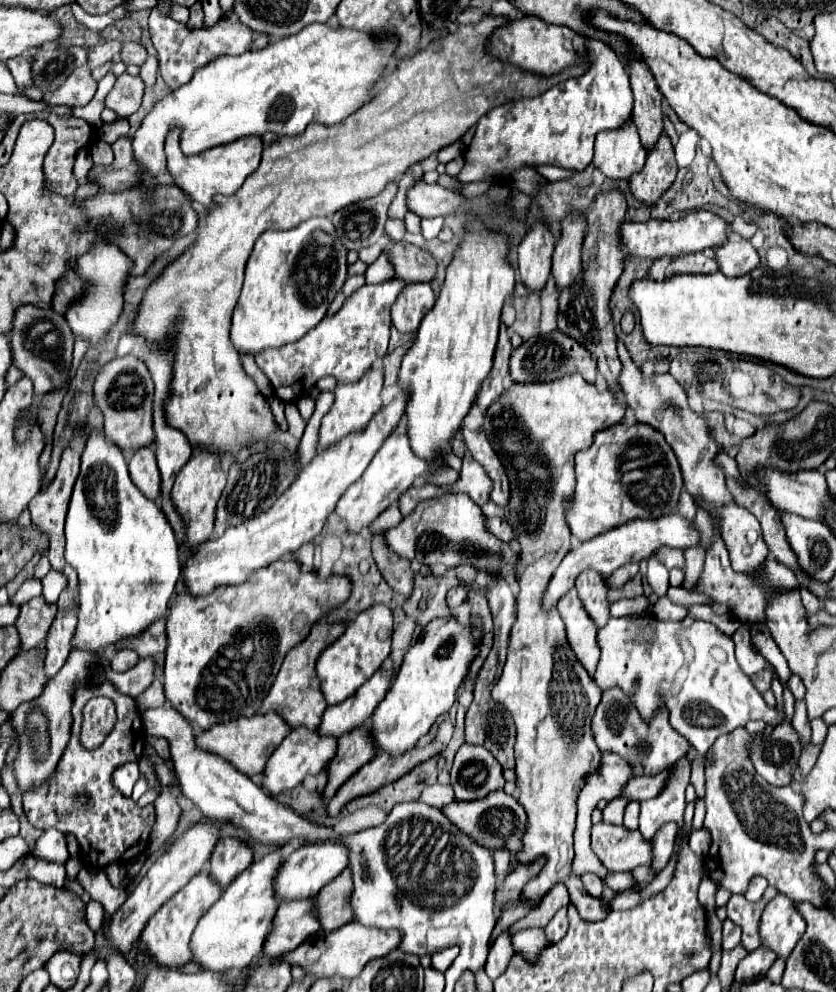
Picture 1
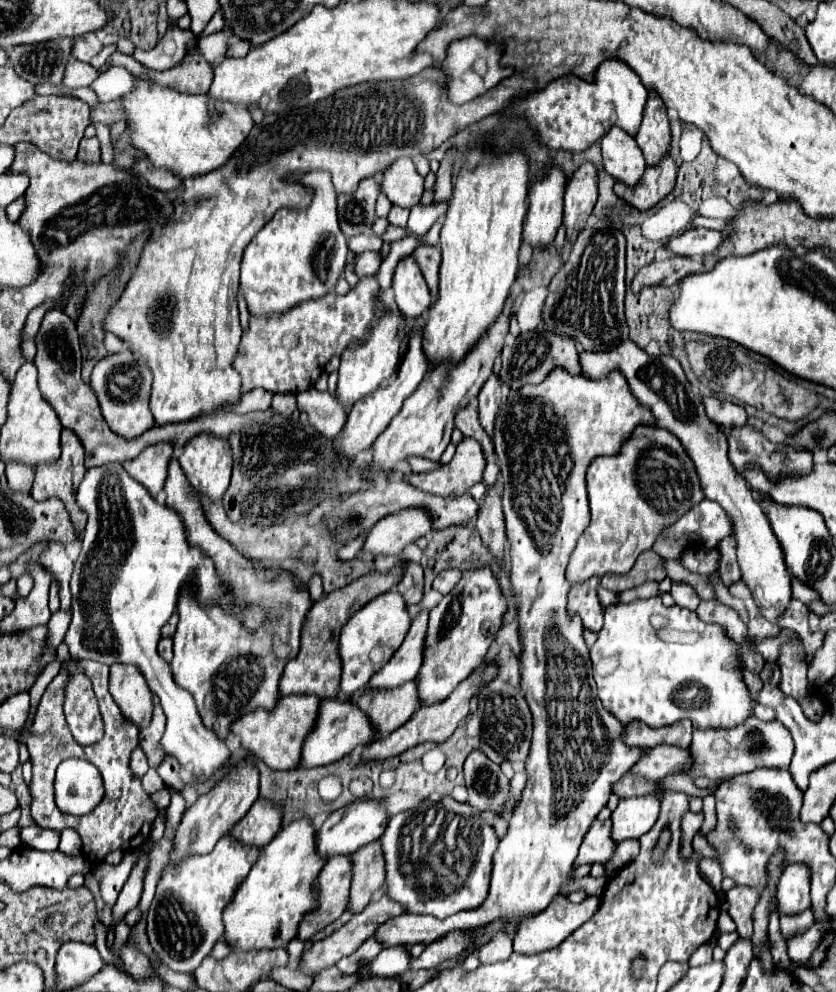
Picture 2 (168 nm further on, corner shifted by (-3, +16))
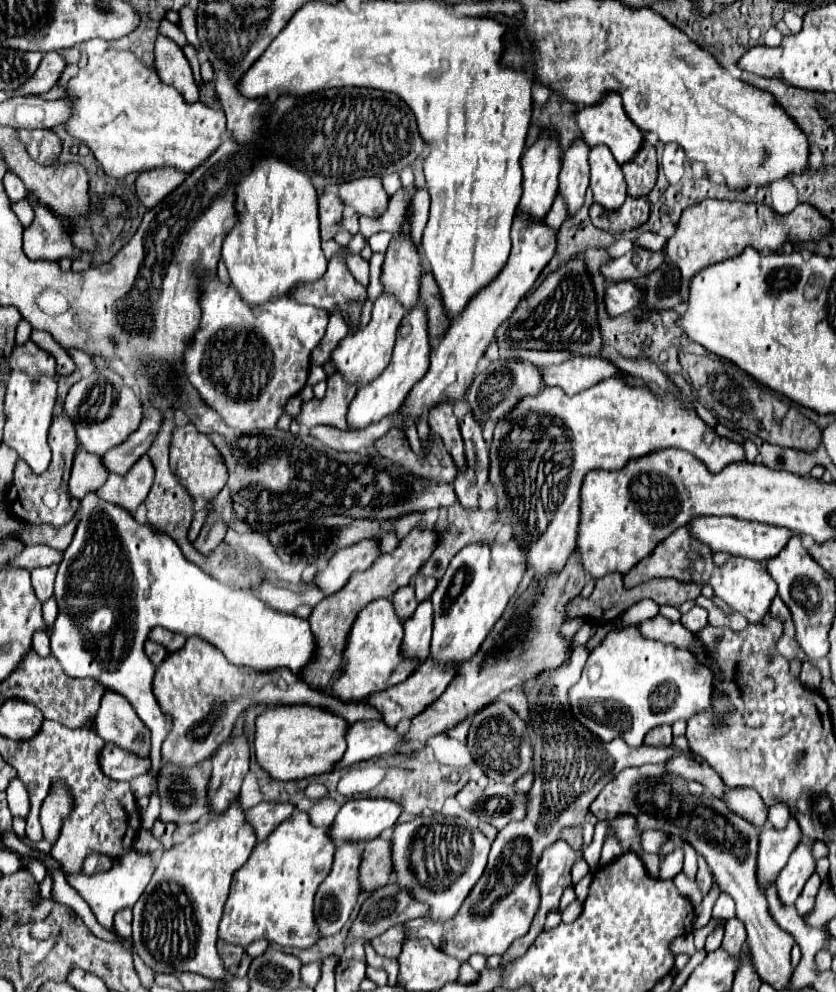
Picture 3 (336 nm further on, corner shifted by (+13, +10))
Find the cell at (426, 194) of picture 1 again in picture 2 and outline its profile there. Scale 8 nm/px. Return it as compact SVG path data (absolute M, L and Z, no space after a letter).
M400 158L384 172L382 192L390 198L392 204L412 208L422 200L424 176L418 174L410 158Z

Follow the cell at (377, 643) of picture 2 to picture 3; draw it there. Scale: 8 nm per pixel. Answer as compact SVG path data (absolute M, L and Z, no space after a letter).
M388 598L374 600L368 604L356 618L352 632L348 636L348 644L344 650L344 660L340 666L342 674L334 676L334 692L342 700L362 700L370 694L386 690L404 682L418 668L416 658L406 658L402 654L403 624Z

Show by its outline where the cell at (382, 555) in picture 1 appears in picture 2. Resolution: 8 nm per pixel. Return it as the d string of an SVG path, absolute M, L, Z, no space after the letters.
M404 562L402 578L400 578L396 588L398 588L398 592L404 596L404 600L408 604L418 604L422 600L422 584L424 584L422 566L412 564L412 562Z

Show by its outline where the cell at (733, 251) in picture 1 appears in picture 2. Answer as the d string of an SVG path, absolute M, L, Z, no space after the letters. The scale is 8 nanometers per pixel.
M690 228L682 236L676 236L668 242L668 248L678 256L704 258L706 254L714 254L718 246L728 238L728 234L720 230L706 228Z

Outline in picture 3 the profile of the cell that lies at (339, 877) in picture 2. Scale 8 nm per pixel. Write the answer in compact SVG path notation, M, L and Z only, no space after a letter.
M344 842L342 846L336 848L336 856L334 856L334 866L332 872L328 874L328 878L320 884L318 892L316 892L316 922L318 928L322 932L322 936L332 936L336 932L342 930L342 926L348 922L358 896L360 896L360 880L358 880L358 868L360 868L360 850L362 846L358 842Z

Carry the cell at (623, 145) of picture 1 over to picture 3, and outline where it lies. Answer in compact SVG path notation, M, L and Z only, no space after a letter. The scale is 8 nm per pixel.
M594 146L588 162L594 202L598 202L604 210L618 210L626 200L626 182L620 164L616 164L606 146Z

